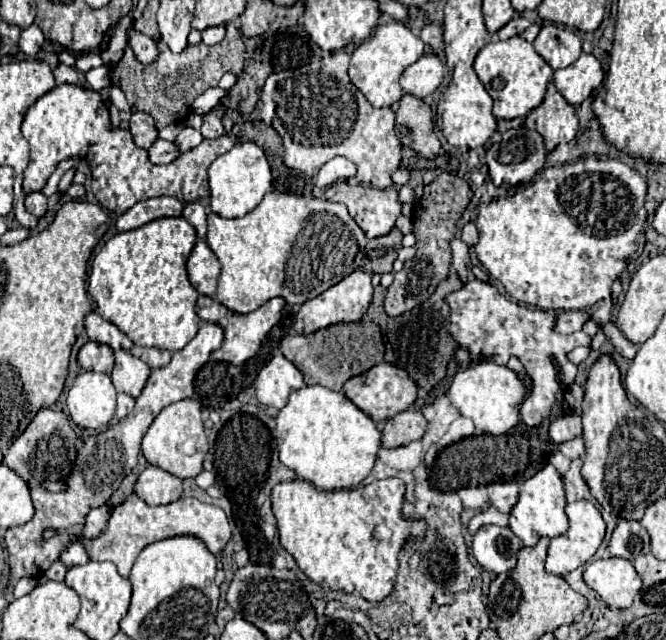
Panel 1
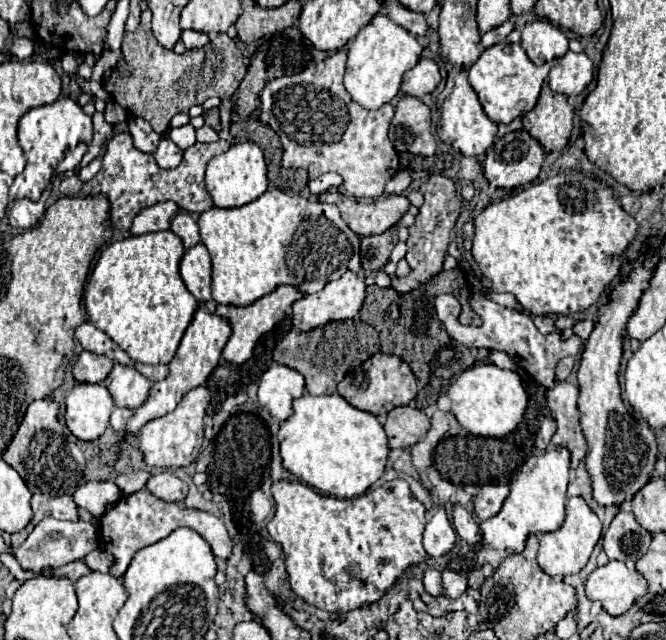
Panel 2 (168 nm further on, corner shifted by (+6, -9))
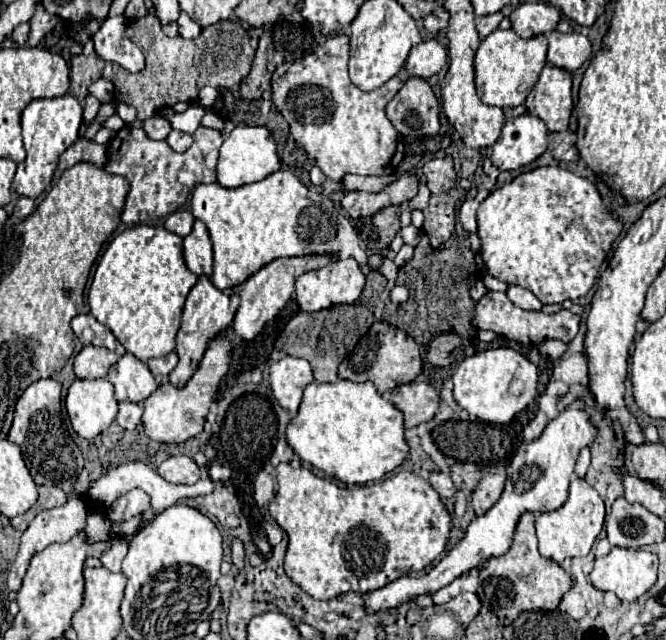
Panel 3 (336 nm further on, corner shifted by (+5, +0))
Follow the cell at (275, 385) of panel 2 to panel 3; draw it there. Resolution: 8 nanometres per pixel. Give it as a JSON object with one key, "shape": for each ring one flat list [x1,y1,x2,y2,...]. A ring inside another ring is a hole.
{"shape":[[287,355,281,361,273,363,269,369,269,385,273,389,273,395,279,401,279,405,287,409,291,415,297,415,303,389,311,381,313,373,305,359]]}

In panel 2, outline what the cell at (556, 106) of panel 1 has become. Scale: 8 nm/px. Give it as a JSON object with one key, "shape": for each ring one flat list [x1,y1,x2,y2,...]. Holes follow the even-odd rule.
{"shape":[[544,82,536,106,522,116,522,126,542,144,546,152,552,152,562,150,568,144,572,118,574,108,568,104,568,98,552,92]]}

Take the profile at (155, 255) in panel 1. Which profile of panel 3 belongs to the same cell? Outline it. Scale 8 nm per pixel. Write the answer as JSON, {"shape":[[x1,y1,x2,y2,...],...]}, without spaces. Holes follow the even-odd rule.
{"shape":[[135,225,119,233,109,243,103,257,97,263,97,271,87,297,91,315,95,319,101,319,101,323,105,323,113,331,113,335,121,339,121,345,143,363,147,363,147,359,153,357,163,357,175,349,175,335,181,323,181,311,189,291,197,283,197,277,185,267,181,247,183,239,167,231,165,227]]}

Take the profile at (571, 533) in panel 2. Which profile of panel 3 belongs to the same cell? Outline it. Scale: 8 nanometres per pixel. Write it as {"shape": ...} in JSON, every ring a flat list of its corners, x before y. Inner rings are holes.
{"shape":[[575,479,569,487,569,499,557,511,541,513,537,517,537,539,539,539,539,553,561,563,567,557,585,557,597,535,601,533,605,519,605,505,597,491,585,483,585,479]]}

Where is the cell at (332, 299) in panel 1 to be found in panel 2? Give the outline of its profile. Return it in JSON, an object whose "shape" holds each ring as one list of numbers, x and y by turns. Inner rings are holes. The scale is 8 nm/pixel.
{"shape":[[344,272,344,276,340,276,340,280,334,280,334,282,328,282,320,292,316,294,308,294,308,296,302,296,300,300,296,300,292,304,292,324,296,330,302,330,302,332,308,332,308,330,314,330,318,326,324,326,328,322,334,322,334,320,348,320,348,318,354,318,362,304,364,304,364,298,366,298,366,284,364,280,354,274,354,272]]}

